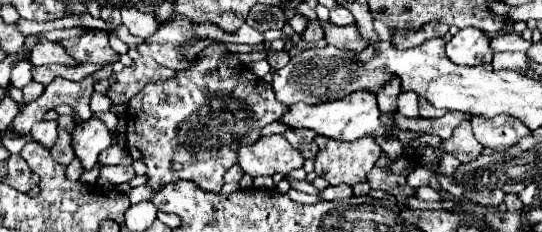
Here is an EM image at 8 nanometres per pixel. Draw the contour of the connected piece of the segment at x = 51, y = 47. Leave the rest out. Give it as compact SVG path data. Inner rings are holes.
M40 40L34 48L34 52L30 54L30 62L34 64L34 68L38 66L44 66L44 64L70 64L72 66L72 60L70 56L64 52L64 48L58 44L58 42L48 42L48 40Z

